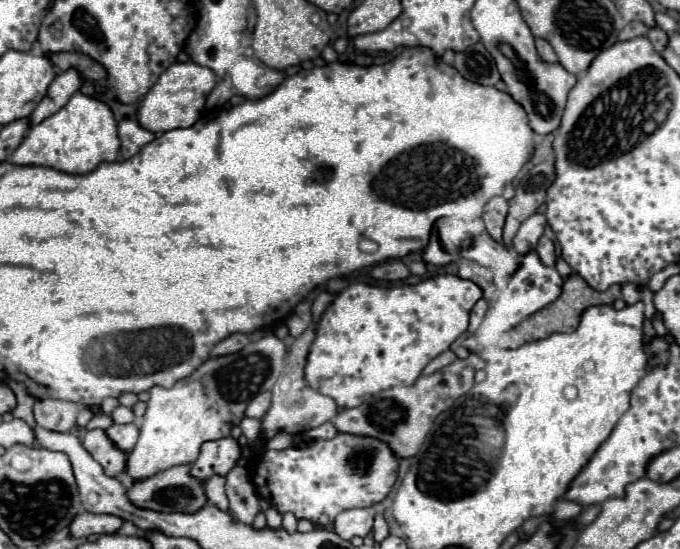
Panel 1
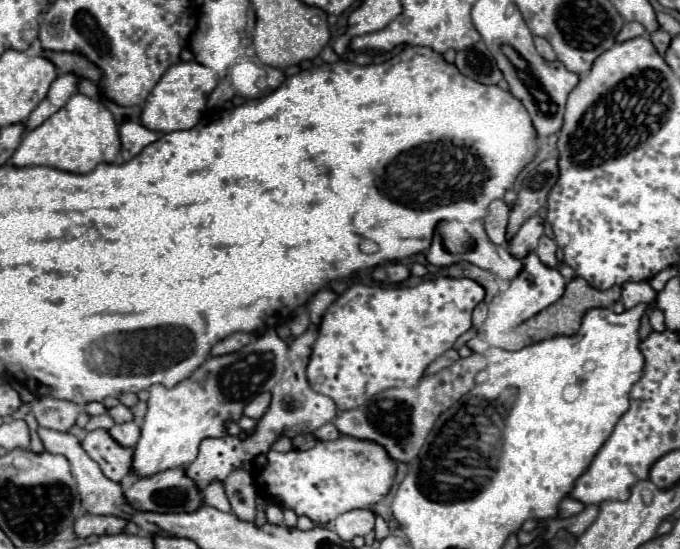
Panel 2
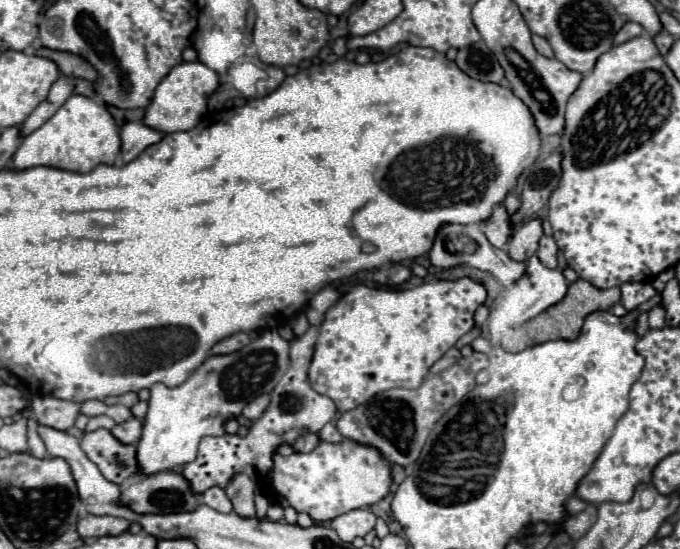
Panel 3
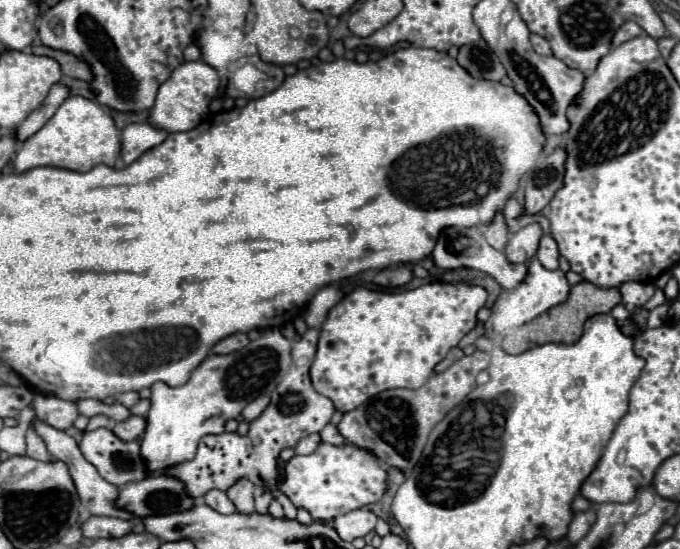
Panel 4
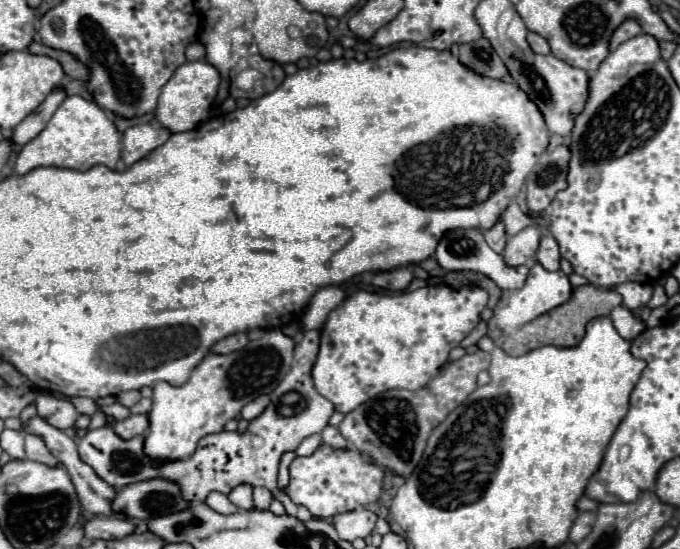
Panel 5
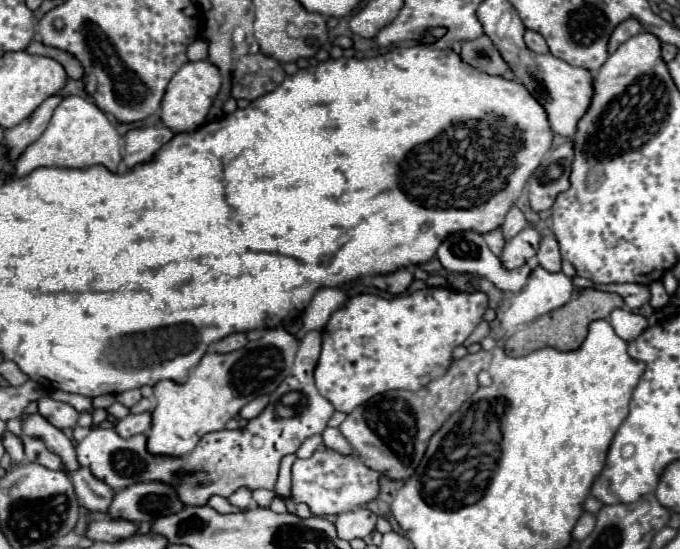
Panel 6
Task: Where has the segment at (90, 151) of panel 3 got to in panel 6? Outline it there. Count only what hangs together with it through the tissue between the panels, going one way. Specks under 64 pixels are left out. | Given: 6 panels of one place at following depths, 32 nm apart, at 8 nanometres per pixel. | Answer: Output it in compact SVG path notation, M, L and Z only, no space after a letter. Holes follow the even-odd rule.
M68 96L54 110L54 116L46 132L34 144L30 144L24 150L24 154L16 160L14 174L22 178L40 166L90 168L94 164L102 164L110 172L116 172L120 162L122 162L122 138L118 136L108 116L90 100L80 96Z

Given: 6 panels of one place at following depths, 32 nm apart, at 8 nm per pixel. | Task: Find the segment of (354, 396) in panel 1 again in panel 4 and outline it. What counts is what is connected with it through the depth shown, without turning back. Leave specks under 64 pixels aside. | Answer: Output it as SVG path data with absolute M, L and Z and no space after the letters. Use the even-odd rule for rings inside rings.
M430 282L402 292L356 288L328 312L320 328L318 352L310 368L316 392L330 398L344 414L384 390L424 386L448 350L478 324L476 314L486 306L486 298L482 286L466 282Z

